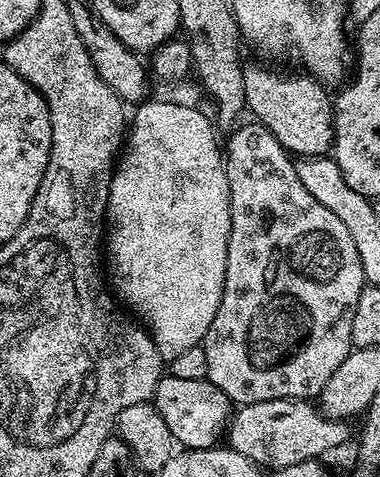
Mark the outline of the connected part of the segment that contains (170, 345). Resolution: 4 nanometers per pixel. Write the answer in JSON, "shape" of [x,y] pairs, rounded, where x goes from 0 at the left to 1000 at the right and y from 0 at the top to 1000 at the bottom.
{"shape":[[[382,210],[355,222],[358,239],[350,245],[345,239],[342,268],[332,279],[332,302],[300,348],[279,449],[279,581],[289,591],[292,612],[345,650],[355,671],[387,690],[392,702],[400,704],[400,715],[416,727],[424,751],[434,759],[450,761],[458,744],[479,744],[479,736],[492,736],[495,730],[529,721],[542,694],[553,694],[553,677],[563,677],[563,660],[574,652],[574,635],[584,627],[589,587],[595,585],[595,535],[605,501],[605,400],[595,384],[584,304],[582,298],[579,304],[568,298],[571,273],[553,252],[550,239],[545,245],[542,239],[524,237],[511,222],[471,220],[463,212],[400,210]]]}

